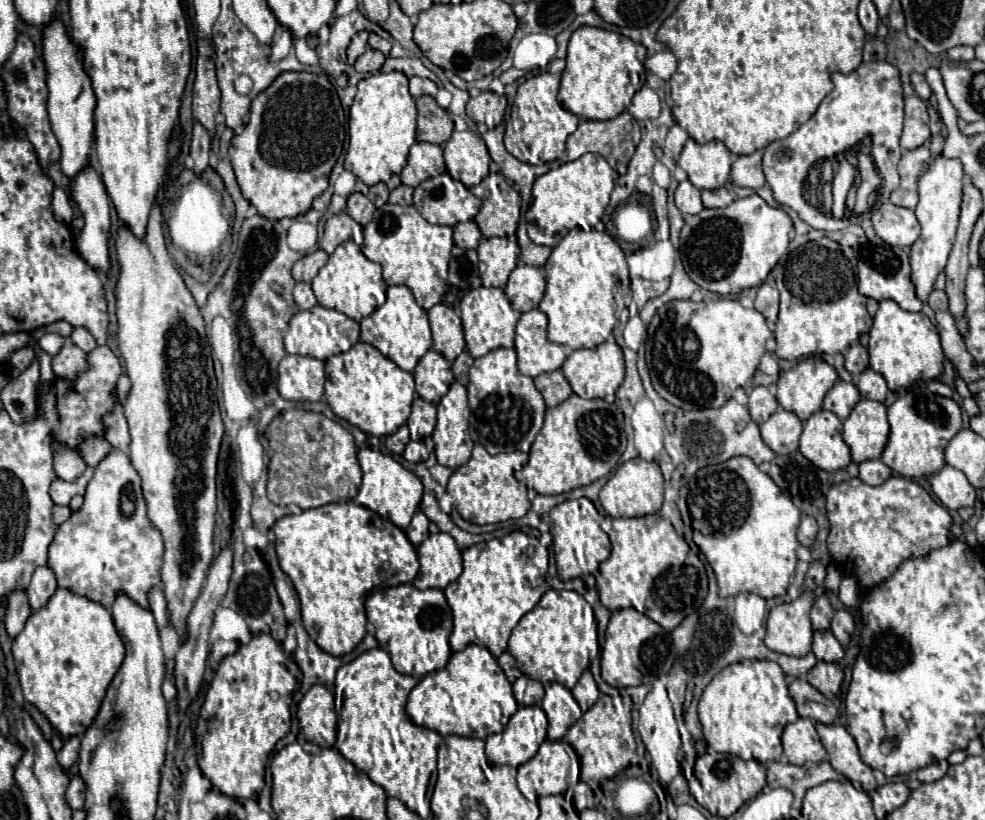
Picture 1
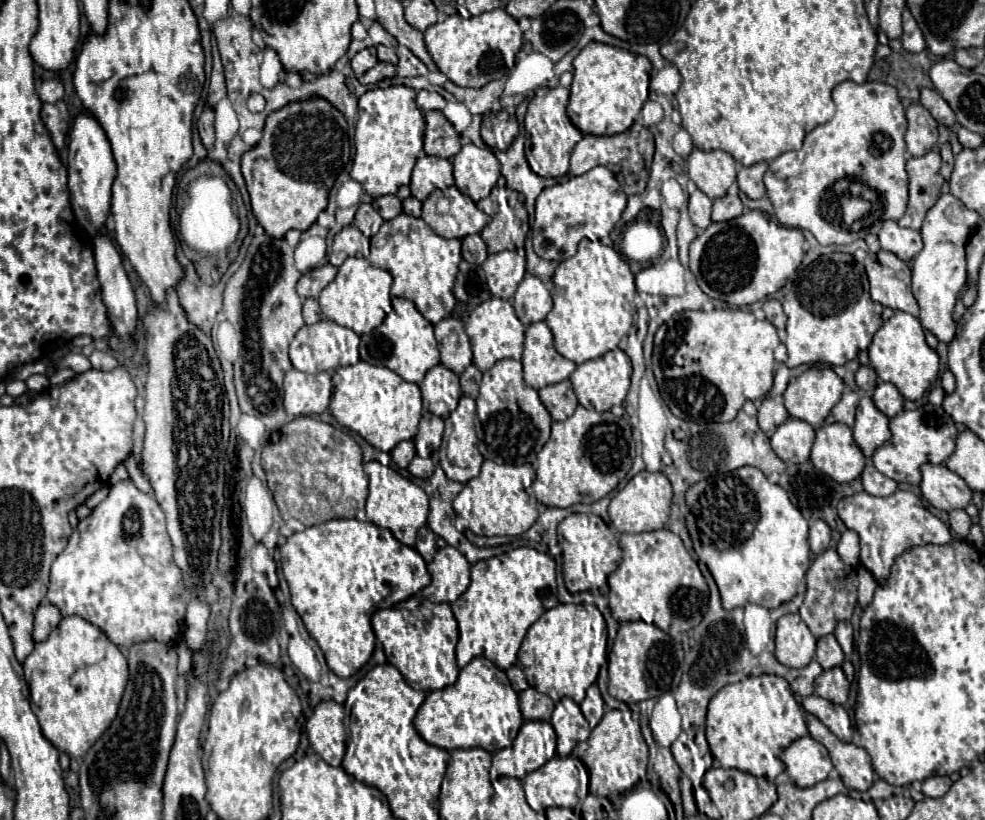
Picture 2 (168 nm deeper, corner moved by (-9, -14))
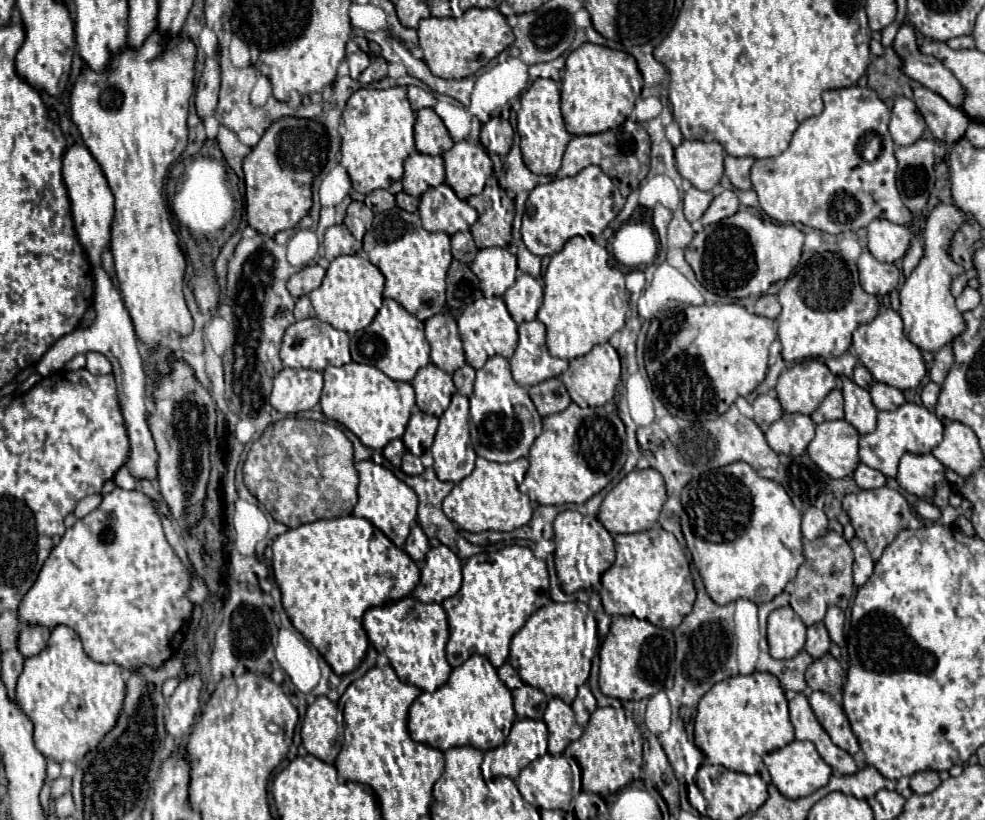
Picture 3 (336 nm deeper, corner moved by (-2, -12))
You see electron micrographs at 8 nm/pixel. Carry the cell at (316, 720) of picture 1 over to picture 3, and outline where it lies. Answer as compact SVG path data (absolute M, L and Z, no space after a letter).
M316 697L302 723L304 749L308 753L316 753L322 761L334 763L342 749L337 723L343 723L343 712L338 705L328 697Z

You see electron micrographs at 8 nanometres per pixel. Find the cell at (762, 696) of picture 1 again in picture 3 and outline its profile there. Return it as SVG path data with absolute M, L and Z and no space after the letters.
M756 671L752 675L736 675L736 677L716 683L698 703L694 741L698 749L704 753L704 757L708 759L708 763L718 763L718 765L724 765L726 769L740 771L746 775L766 777L768 771L764 765L764 755L794 741L794 727L788 717L788 701L780 687L780 681L772 677L770 673Z

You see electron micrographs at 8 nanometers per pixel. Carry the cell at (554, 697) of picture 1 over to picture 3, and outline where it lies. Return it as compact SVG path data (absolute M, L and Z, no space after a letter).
M552 697L548 701L544 723L548 725L550 737L548 737L548 753L560 755L568 743L580 737L582 727L576 723L574 711L570 705L566 705L562 699Z

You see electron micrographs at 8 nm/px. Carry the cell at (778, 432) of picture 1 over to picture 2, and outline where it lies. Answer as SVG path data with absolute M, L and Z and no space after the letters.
M789 417L773 433L771 447L783 461L803 463L805 459L809 459L813 441L815 441L815 429L809 423L803 423L801 419Z

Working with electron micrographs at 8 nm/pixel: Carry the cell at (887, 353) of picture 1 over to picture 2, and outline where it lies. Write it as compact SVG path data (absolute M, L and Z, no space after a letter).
M895 311L895 315L887 319L881 325L881 329L873 335L869 345L869 361L883 381L893 383L899 389L899 393L911 401L923 397L935 385L939 377L937 351L933 351L927 345L921 323L905 311Z

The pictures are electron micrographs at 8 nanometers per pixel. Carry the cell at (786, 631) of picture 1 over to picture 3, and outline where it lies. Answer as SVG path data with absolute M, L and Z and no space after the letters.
M780 607L768 617L768 645L774 659L796 657L806 643L806 625L792 607Z

